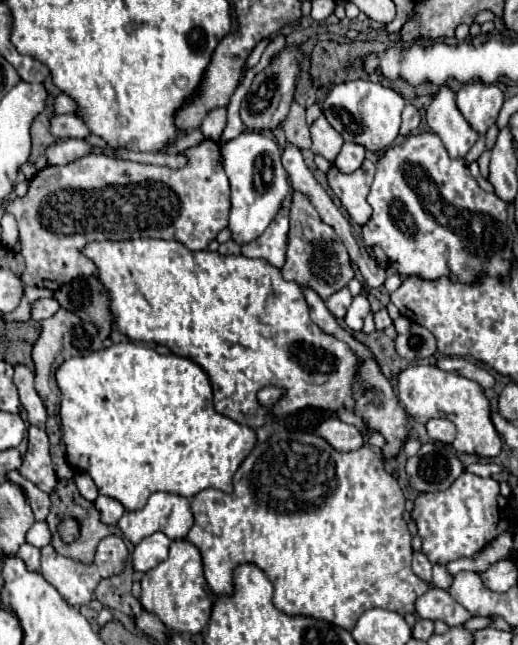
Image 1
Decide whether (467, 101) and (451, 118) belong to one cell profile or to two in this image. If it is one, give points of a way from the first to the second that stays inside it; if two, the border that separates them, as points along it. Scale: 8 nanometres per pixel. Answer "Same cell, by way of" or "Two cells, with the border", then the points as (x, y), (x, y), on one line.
Two cells, with the border (455, 93), (458, 110), (466, 119), (466, 122), (478, 134), (481, 134), (481, 137)

